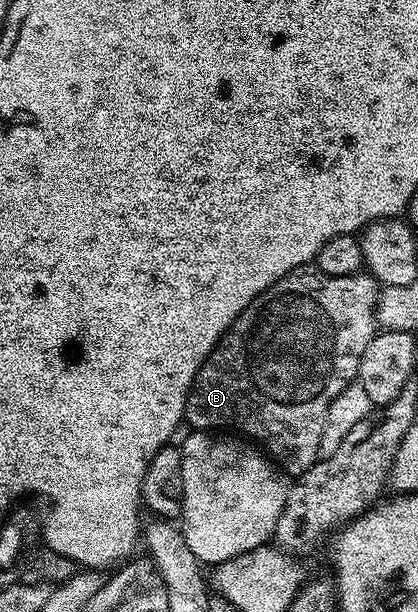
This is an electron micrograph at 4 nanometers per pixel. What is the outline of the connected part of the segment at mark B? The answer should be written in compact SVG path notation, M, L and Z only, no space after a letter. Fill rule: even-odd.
M308 265L299 267L295 271L290 271L285 277L281 277L279 283L274 283L268 291L257 296L240 313L237 321L233 321L231 328L219 338L219 344L215 346L213 353L209 353L209 357L201 365L201 369L187 394L187 404L183 410L186 426L189 425L188 428L196 431L206 432L210 432L212 429L223 429L219 427L232 427L233 430L240 431L240 433L235 432L240 436L248 435L248 437L243 437L248 440L256 439L256 441L251 441L258 444L288 476L298 477L304 475L320 458L321 429L325 429L325 413L329 413L329 405L333 405L333 397L337 397L337 393L341 393L341 389L345 389L350 383L356 382L361 357L365 354L369 341L377 334L375 308L379 306L380 294L380 284L376 283L367 273L350 275L349 277L329 277L325 273L321 273L318 267Z

